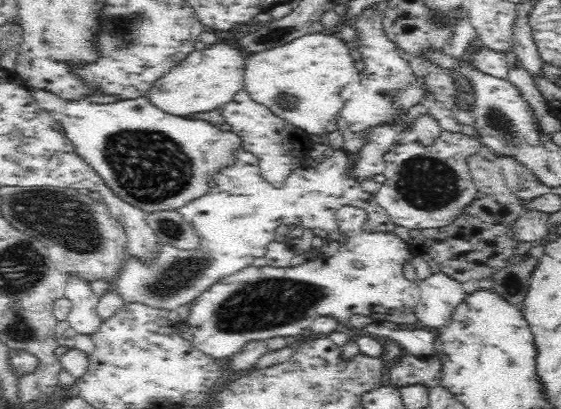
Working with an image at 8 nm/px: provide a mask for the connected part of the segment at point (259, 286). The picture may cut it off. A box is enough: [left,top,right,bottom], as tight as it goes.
[186,206,419,362]

